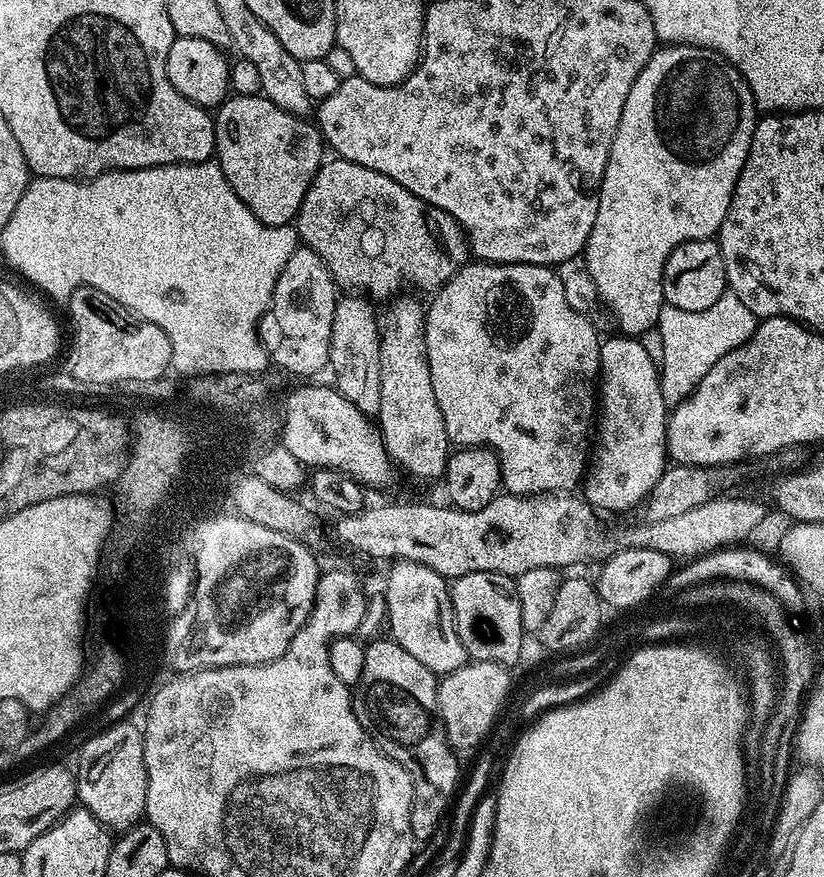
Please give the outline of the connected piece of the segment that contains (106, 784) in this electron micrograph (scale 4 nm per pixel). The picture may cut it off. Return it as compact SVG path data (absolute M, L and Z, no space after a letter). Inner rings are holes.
M131 722L109 724L100 733L89 735L78 749L74 775L76 799L98 822L113 833L119 834L133 828L145 819L148 775L144 761L144 734Z

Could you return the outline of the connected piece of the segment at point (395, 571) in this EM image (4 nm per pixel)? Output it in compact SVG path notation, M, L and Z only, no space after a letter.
M398 560L388 572L388 585L382 588L387 608L387 631L396 641L426 666L426 670L435 672L437 677L448 675L469 663L470 657L462 638L458 638L458 626L454 622L452 594L450 584L445 577L439 576L430 566L418 562Z

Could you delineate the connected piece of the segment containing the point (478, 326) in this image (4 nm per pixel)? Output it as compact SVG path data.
M469 262L451 276L431 297L424 317L426 354L430 366L430 382L434 382L434 398L438 398L438 410L442 410L442 422L446 422L446 434L453 445L466 448L491 448L500 459L502 484L514 496L542 496L554 492L572 490L585 479L586 465L590 457L590 433L594 428L594 397L598 392L600 375L601 334L568 301L568 292L560 281L555 267L546 264L486 264Z

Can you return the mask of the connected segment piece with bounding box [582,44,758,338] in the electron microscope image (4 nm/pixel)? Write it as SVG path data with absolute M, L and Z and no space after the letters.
M669 44L657 47L650 62L634 78L634 86L630 86L630 94L626 94L626 106L622 106L622 118L618 118L618 130L614 134L614 142L610 146L610 158L606 162L606 174L602 178L600 197L598 198L598 218L594 218L594 230L590 230L590 238L584 244L582 261L588 267L588 276L600 295L600 300L612 311L614 319L620 323L619 331L629 337L643 337L643 332L650 333L657 327L659 312L664 302L664 267L670 254L678 246L691 240L707 240L719 233L722 222L726 218L726 210L730 210L730 198L734 194L734 186L738 182L738 174L742 174L742 166L746 162L746 154L750 150L752 135L756 129L758 109L752 97L752 88L742 78L742 74L726 57L709 48L699 48L693 44Z

